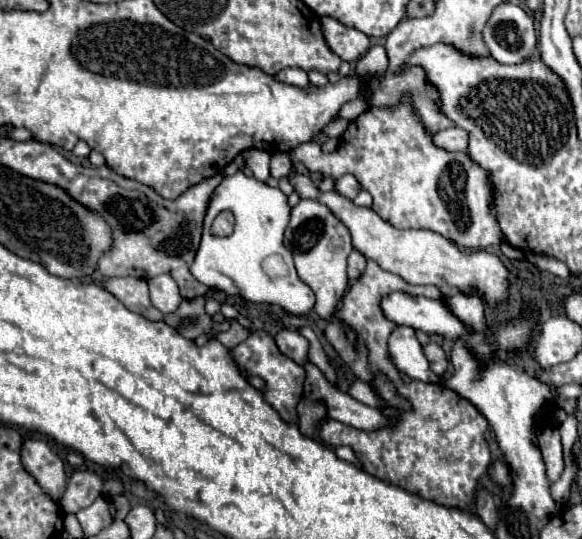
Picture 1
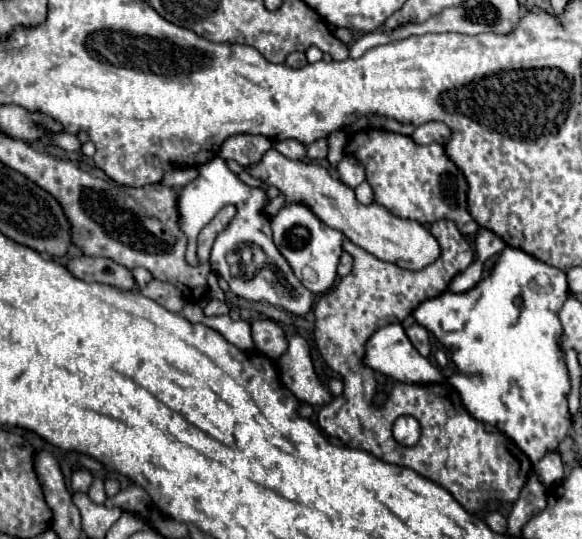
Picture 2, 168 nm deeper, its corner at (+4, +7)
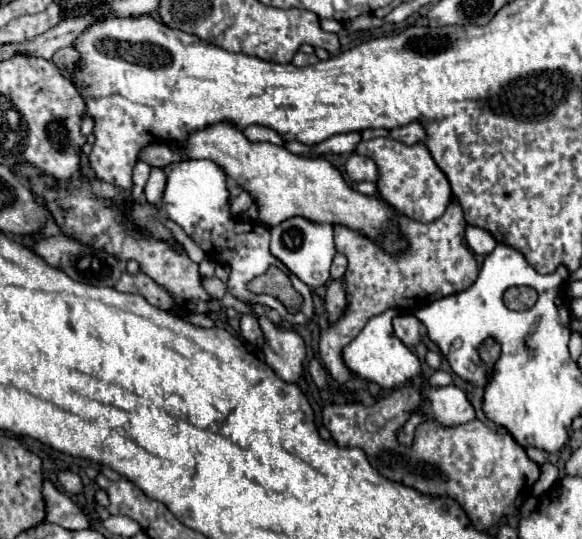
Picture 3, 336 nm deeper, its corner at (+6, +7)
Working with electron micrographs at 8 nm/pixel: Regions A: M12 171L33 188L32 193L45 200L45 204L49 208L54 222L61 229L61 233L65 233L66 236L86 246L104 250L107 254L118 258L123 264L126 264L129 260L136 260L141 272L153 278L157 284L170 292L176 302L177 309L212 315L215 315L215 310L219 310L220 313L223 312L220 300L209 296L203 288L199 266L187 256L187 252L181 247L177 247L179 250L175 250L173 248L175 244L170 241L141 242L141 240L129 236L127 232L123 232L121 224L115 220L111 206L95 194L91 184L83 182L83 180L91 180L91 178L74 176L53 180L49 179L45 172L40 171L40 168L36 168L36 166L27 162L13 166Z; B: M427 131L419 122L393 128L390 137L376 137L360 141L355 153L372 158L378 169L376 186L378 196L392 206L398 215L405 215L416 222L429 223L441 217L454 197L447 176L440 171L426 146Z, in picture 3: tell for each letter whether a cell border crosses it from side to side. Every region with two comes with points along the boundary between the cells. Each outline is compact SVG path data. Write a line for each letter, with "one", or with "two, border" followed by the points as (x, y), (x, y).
A: one
B: two, border (390, 136), (392, 139), (396, 139), (406, 145), (420, 141), (425, 143)

